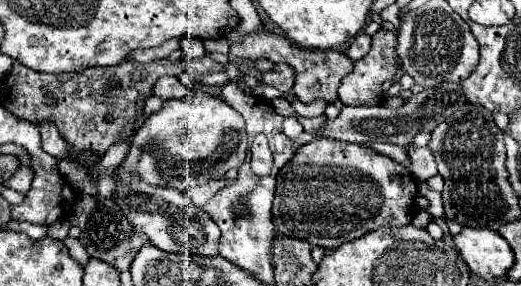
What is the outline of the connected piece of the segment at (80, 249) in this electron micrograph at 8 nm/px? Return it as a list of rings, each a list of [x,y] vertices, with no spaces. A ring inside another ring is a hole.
[[[67,237],[65,239],[65,247],[69,249],[69,255],[79,263],[79,265],[87,265],[89,261],[89,255],[85,251],[85,247],[79,243],[79,239],[73,239],[73,237]]]

